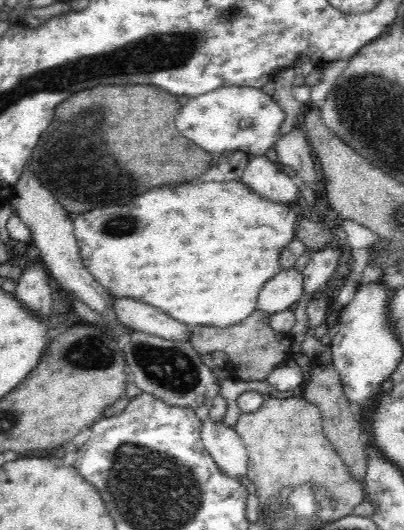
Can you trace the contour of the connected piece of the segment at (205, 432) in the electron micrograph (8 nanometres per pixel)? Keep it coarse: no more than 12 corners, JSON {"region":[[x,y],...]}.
{"region":[[201,422],[207,452],[228,477],[246,477],[247,452],[234,427]]}

